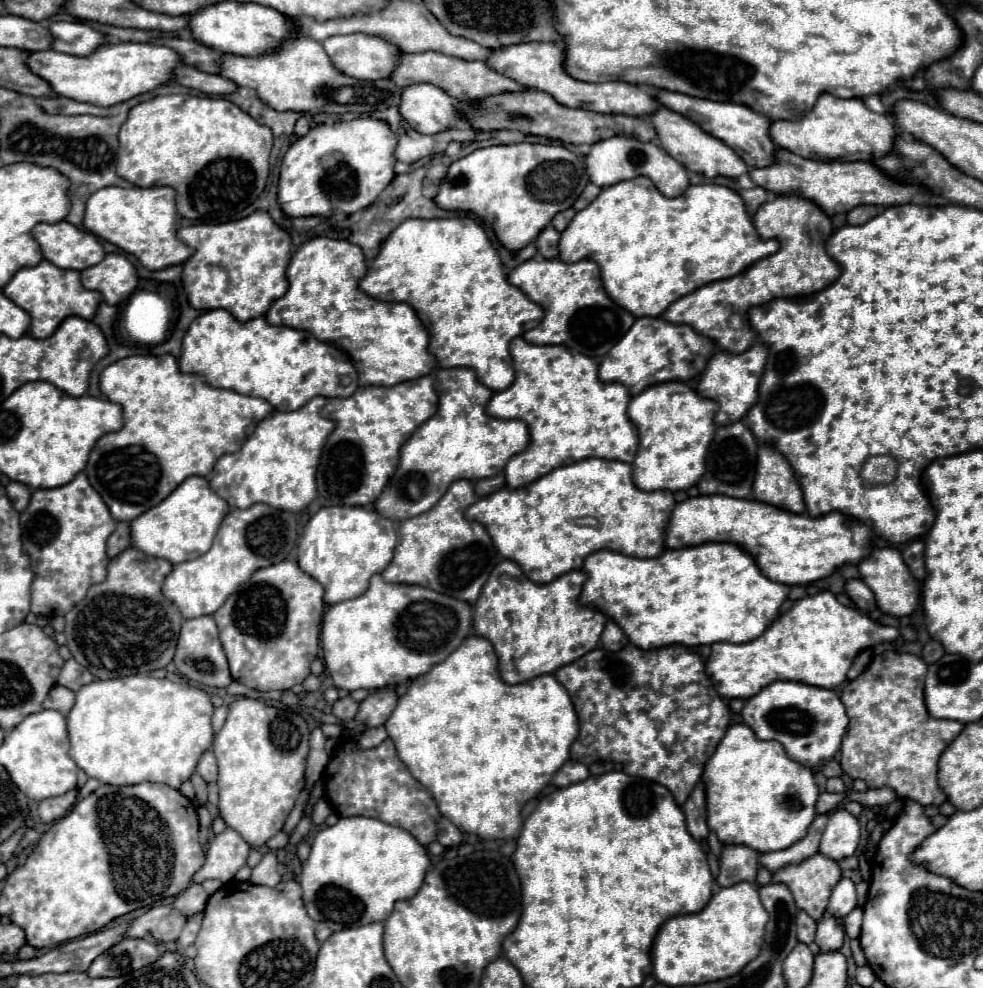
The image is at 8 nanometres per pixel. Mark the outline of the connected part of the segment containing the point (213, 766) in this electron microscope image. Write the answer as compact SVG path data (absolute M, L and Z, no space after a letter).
M211 749L201 755L201 759L199 759L199 763L197 763L197 773L199 773L207 783L217 781L217 761L215 761L215 755L213 755Z

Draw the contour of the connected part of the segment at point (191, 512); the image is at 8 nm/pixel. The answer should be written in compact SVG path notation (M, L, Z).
M189 477L167 499L131 521L131 543L147 557L161 557L173 565L197 559L211 549L217 527L227 511L227 501L209 489L205 477Z

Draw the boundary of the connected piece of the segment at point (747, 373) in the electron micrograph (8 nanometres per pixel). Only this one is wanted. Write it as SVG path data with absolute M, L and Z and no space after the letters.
M755 343L751 345L745 353L741 355L731 355L725 351L719 351L713 355L701 375L701 381L697 385L697 395L703 399L715 401L717 413L715 413L715 423L717 425L727 425L729 421L739 421L743 415L751 409L751 405L757 401L757 385L763 375L767 361L767 345Z

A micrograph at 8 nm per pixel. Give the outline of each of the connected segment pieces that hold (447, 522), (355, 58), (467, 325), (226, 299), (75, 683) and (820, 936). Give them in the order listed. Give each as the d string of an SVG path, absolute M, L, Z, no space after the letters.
M455 481L433 509L405 519L399 525L399 543L395 547L393 561L381 573L383 579L387 583L437 589L437 593L445 593L473 605L491 569L499 563L499 555L491 543L491 537L485 533L485 527L465 519L465 509L475 501L477 497L471 481Z
M351 33L341 37L329 37L323 41L323 49L329 53L331 61L341 69L341 73L349 73L349 77L357 77L361 81L375 81L375 79L389 79L399 65L403 51L393 45L389 39L365 33Z
M471 217L407 219L387 237L367 275L359 281L359 289L379 301L411 305L421 323L431 327L429 353L435 357L437 367L469 367L491 391L503 391L513 383L515 373L511 367L509 341L537 327L543 319L543 309L527 299L517 287L507 283L497 251L493 249L483 227Z
M255 211L239 221L181 227L177 239L195 249L181 273L183 289L193 309L225 309L245 323L263 317L269 305L285 293L285 265L289 265L291 257L291 237L273 223L269 213Z
M71 657L69 661L65 661L57 683L63 685L63 687L67 687L67 689L71 689L71 691L79 691L83 685L91 683L93 679L95 679L95 677L93 677L83 665L79 665L79 663Z
M829 913L823 915L823 919L819 921L817 927L817 939L815 943L819 945L821 953L829 953L829 951L839 951L845 939L845 931L841 929L841 921Z

